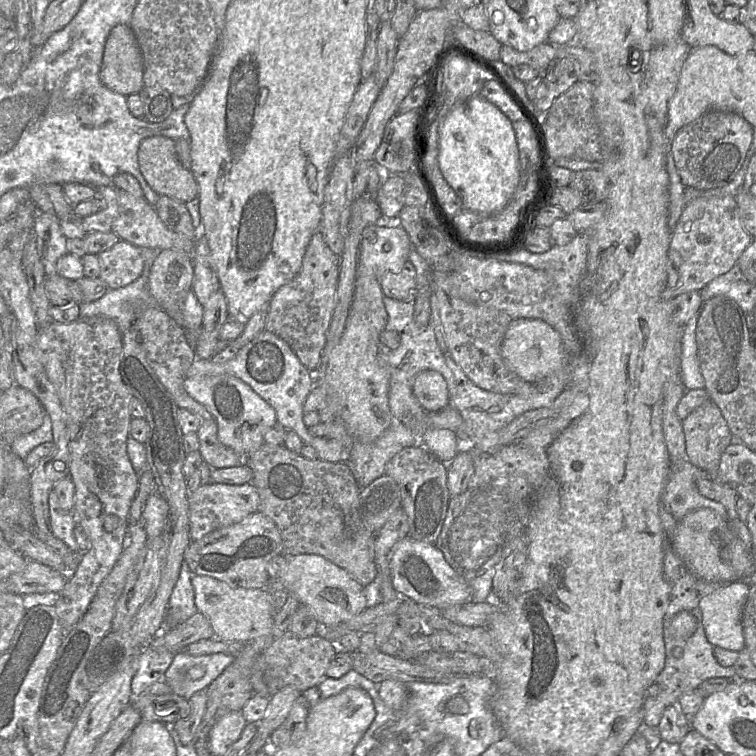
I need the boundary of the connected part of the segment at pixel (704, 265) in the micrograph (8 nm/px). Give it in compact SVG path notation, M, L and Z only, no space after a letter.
M734 196L697 197L690 201L672 229L667 285L662 292L662 298L673 300L678 295L700 291L710 281L727 273L752 240L738 219L738 206Z

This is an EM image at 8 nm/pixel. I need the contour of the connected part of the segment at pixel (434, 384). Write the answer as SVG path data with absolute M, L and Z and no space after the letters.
M435 370L419 372L413 382L413 394L428 413L449 406L449 391L444 377Z

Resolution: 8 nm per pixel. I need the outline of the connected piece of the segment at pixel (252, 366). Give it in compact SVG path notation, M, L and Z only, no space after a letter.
M264 329L252 341L238 350L231 360L224 363L215 363L211 359L195 359L186 372L186 379L218 374L235 376L251 386L259 396L275 409L277 422L285 429L295 431L304 443L314 447L319 459L333 463L345 460L346 449L338 440L315 436L309 432L308 427L304 424L303 403L305 403L314 386L314 380L312 372L301 363L285 340Z

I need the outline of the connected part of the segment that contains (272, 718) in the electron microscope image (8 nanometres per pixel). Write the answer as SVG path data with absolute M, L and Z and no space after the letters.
M284 687L272 693L265 716L256 724L257 733L263 738L270 738L287 718L296 700L302 695L300 691L292 687Z

